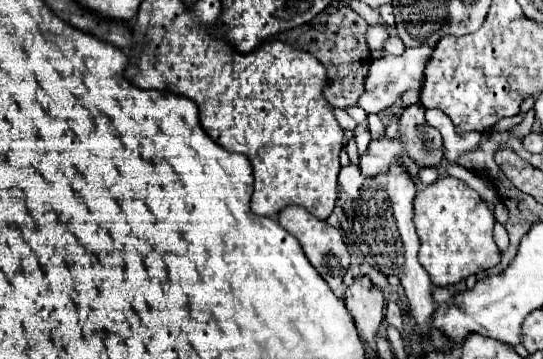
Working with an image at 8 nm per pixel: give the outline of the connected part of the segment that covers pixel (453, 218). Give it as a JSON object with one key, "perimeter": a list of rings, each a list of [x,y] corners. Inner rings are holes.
{"perimeter":[[[445,176],[425,186],[415,202],[415,228],[421,240],[419,262],[435,286],[451,286],[467,276],[499,264],[499,248],[493,240],[495,216],[481,196],[457,178]]]}

